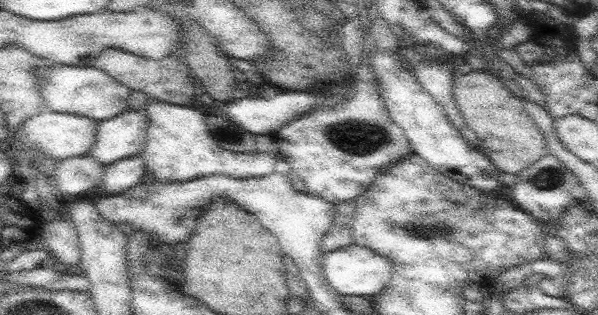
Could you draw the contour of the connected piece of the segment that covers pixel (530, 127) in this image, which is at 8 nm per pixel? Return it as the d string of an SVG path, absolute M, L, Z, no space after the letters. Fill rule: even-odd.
M463 69L461 73L463 75L455 73L451 79L455 105L459 107L463 121L475 131L477 139L481 141L481 153L493 163L497 171L517 175L523 173L523 169L529 169L529 165L533 165L541 157L549 155L543 131L521 105L521 101L501 83L501 79L483 69Z

